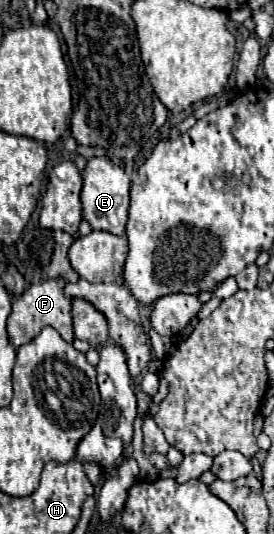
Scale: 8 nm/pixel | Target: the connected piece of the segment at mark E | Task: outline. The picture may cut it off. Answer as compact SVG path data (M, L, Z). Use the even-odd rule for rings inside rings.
M106 156L90 158L88 166L82 174L84 174L84 186L82 186L80 196L82 196L84 220L88 220L94 230L106 230L116 236L126 236L131 185L128 174Z

